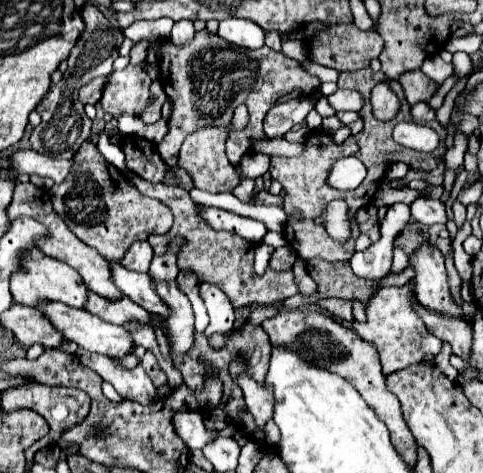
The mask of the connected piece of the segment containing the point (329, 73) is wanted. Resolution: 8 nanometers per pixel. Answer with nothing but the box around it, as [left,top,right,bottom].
[308,62,340,82]

